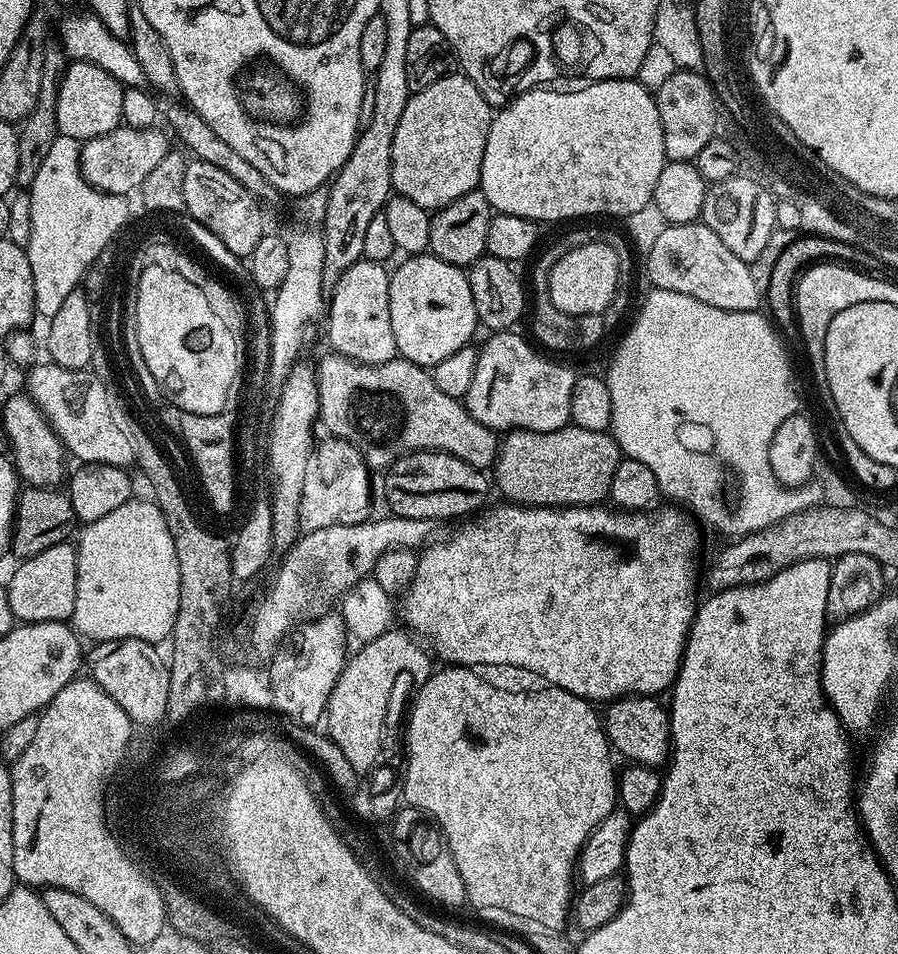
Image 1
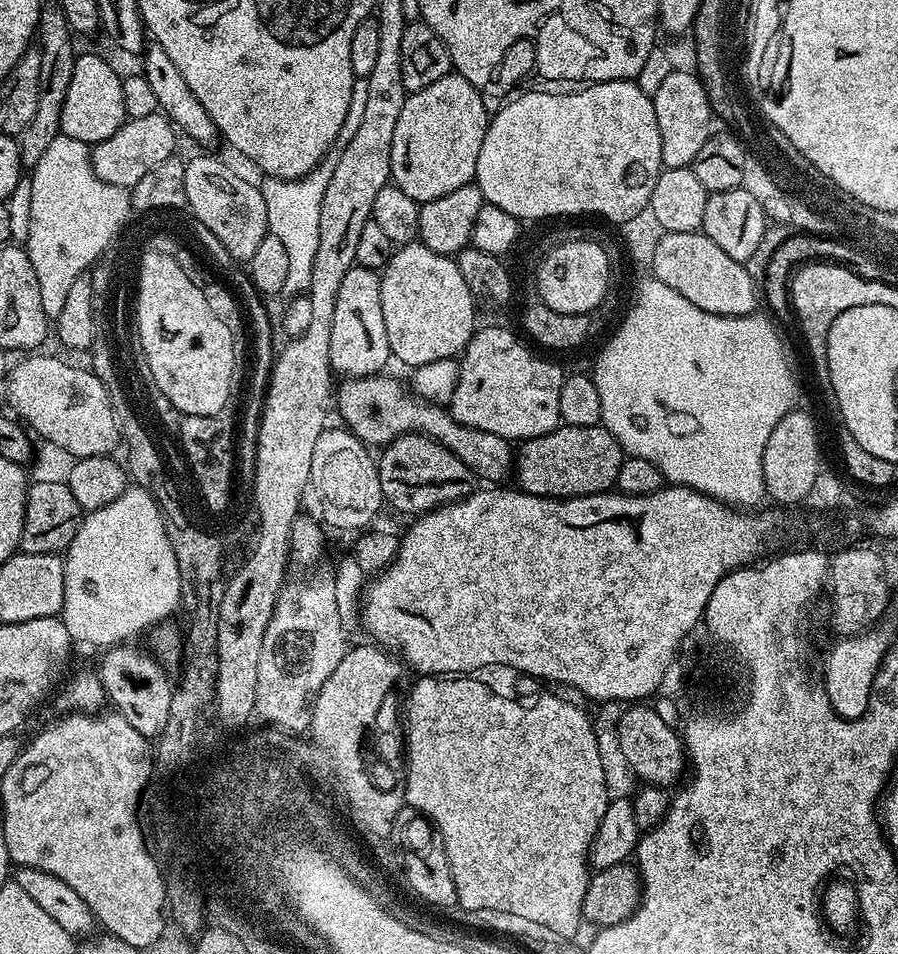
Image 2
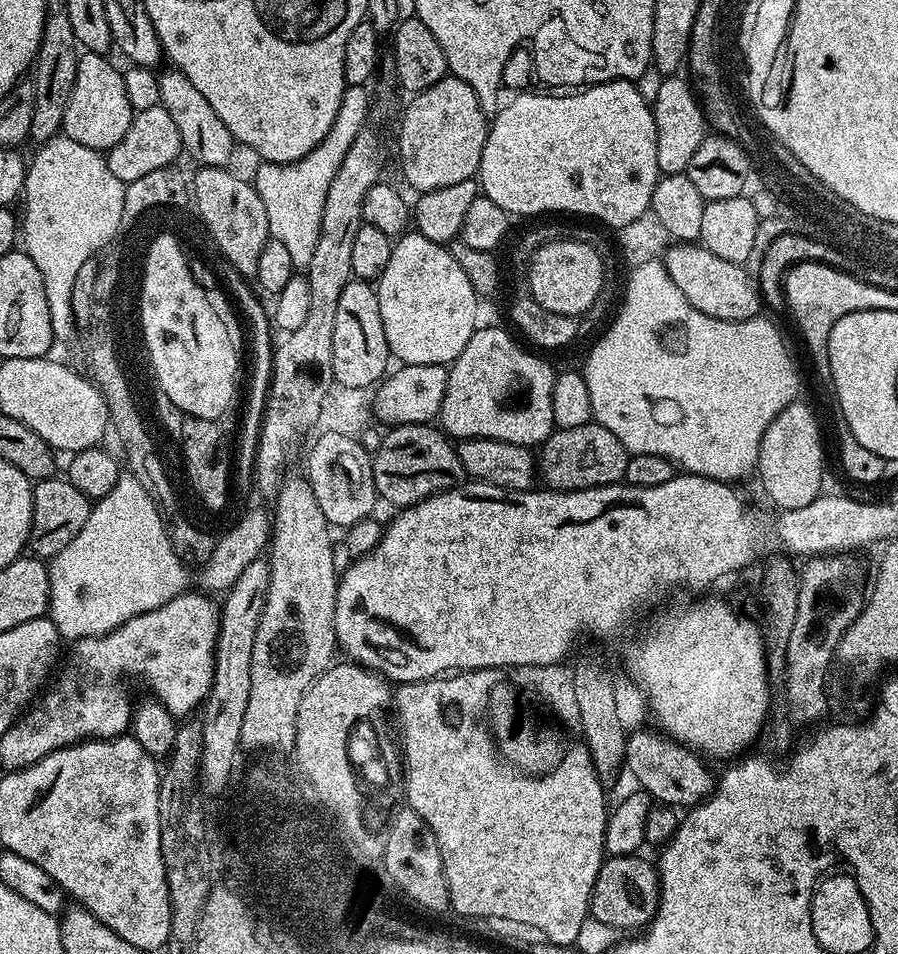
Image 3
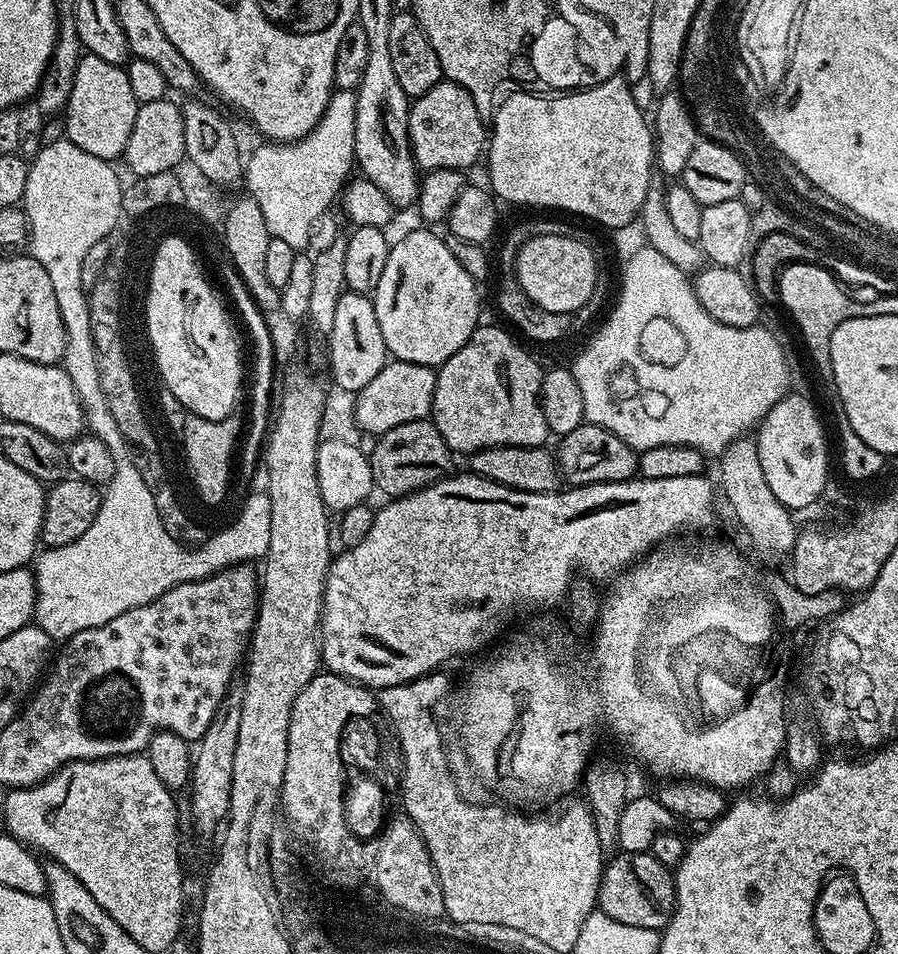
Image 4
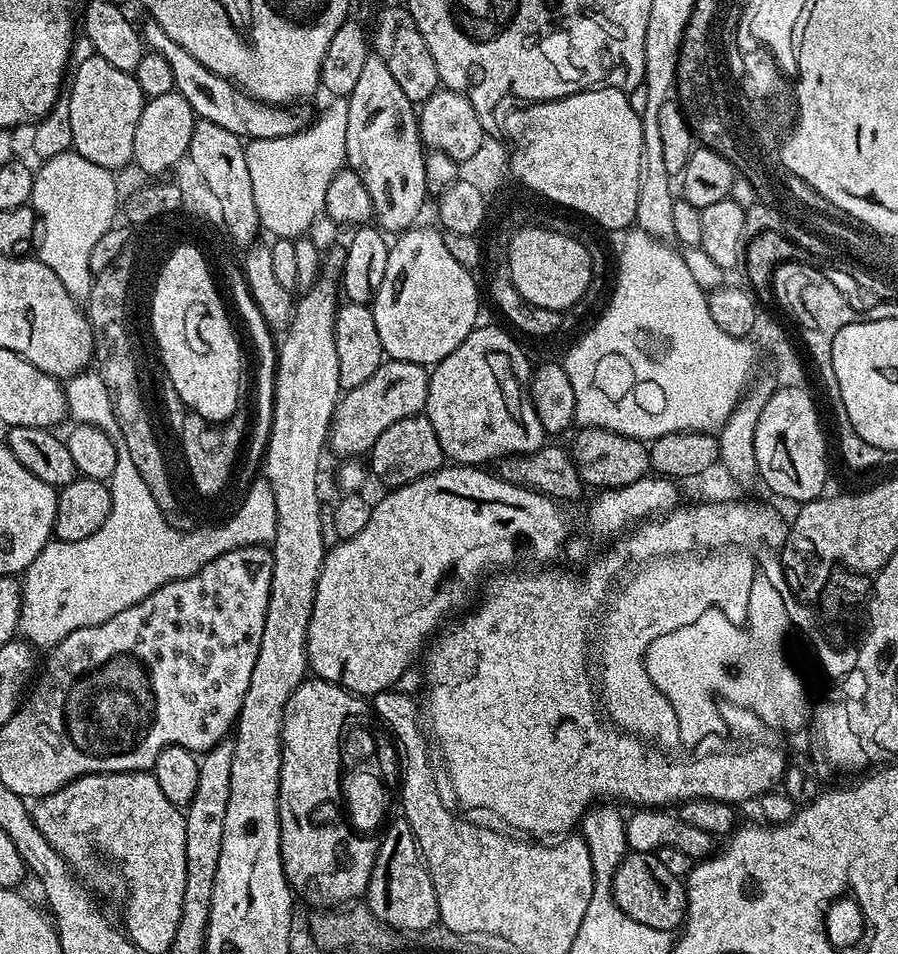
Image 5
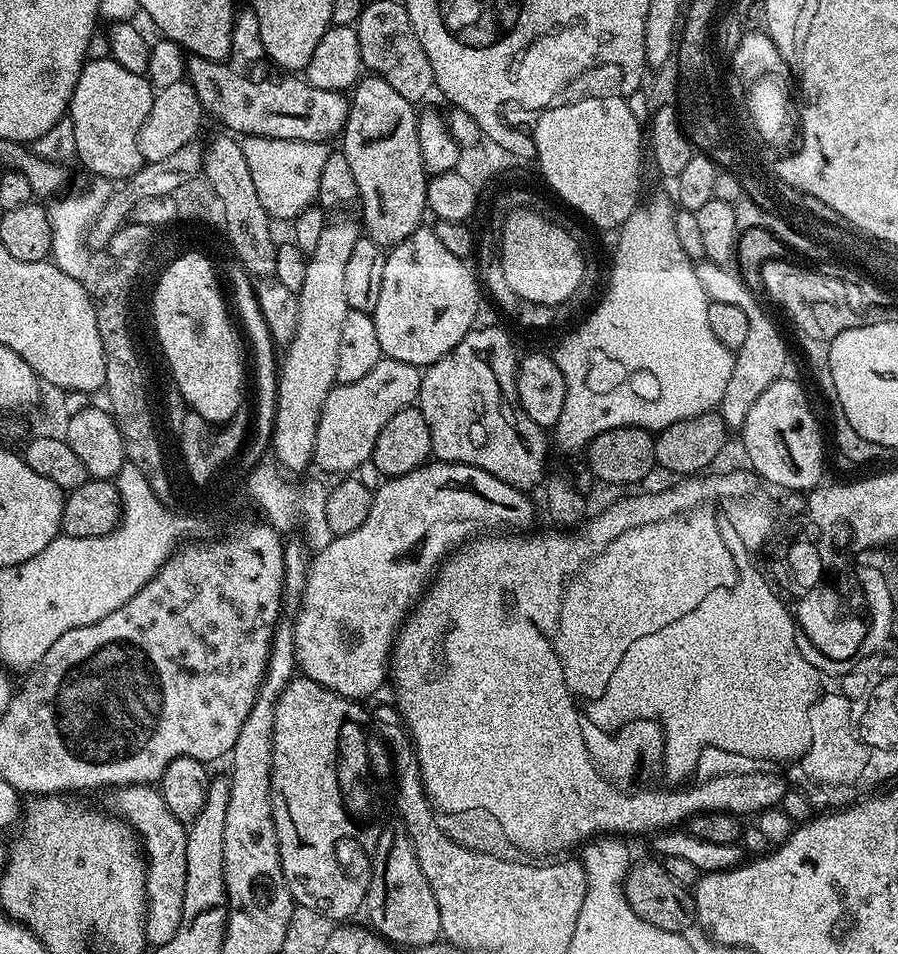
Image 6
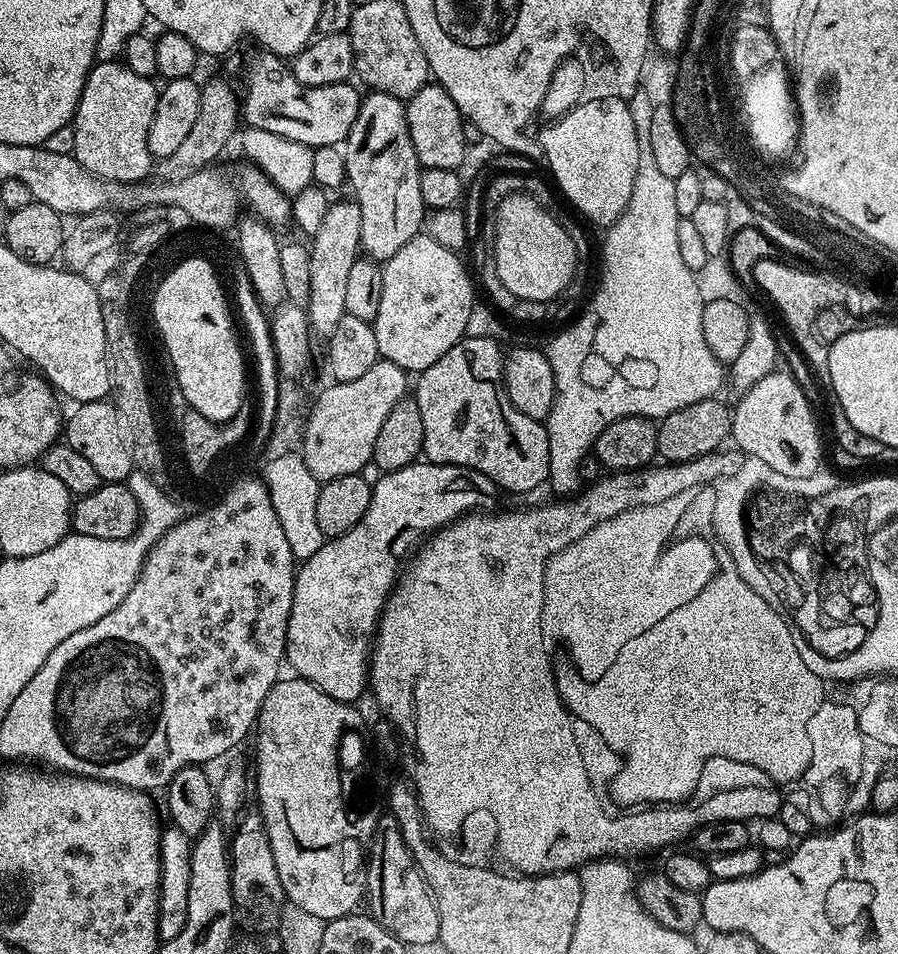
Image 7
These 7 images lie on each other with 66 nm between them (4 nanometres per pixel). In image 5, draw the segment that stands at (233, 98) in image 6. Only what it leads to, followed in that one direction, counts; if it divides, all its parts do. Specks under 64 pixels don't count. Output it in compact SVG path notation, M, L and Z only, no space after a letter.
M151 18L145 19L144 28L142 24L142 39L151 51L166 58L174 74L175 91L180 92L186 102L190 102L190 110L194 110L199 119L214 122L222 126L222 130L230 130L230 134L248 140L282 138L308 127L310 115L304 106L273 106L255 100L237 84L214 74L214 70L206 70L198 58L190 58L190 54L186 54L186 50L182 50L182 46L178 46L178 42L174 42L174 38L170 38L170 34L166 34L166 30L162 30L162 26L158 26L158 22Z

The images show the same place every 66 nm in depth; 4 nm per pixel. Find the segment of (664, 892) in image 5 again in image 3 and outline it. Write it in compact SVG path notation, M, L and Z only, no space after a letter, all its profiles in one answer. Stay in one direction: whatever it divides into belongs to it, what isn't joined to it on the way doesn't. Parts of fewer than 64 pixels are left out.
M641 855L610 856L600 865L598 878L589 904L591 919L610 926L617 932L643 929L656 914L660 898L660 879L657 867Z

